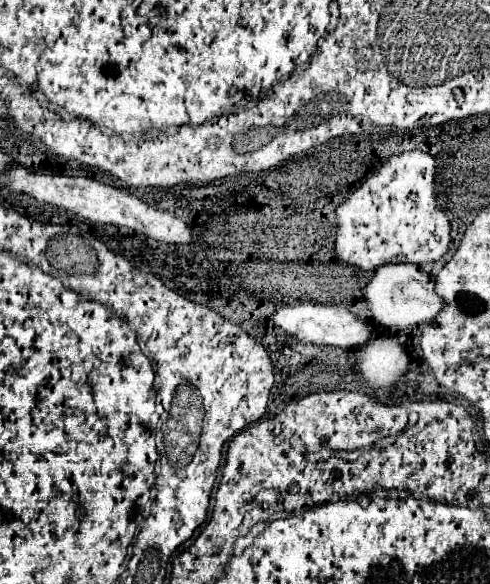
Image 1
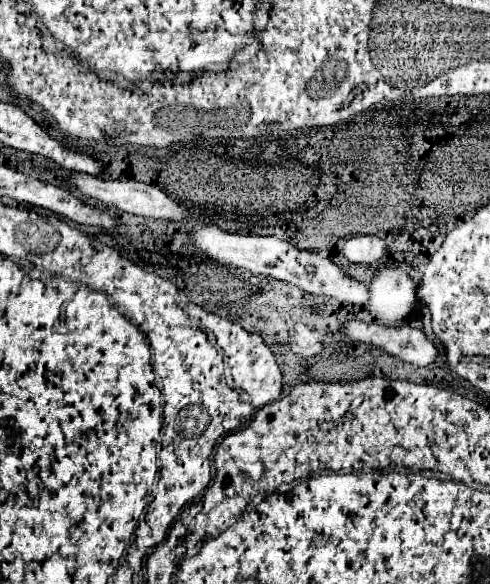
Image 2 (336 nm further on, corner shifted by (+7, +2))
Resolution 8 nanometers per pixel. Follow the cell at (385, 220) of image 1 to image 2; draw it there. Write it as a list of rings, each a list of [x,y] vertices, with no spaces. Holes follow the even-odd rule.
[[[359,235],[345,241],[343,255],[353,263],[373,263],[385,255],[385,241],[375,235]]]

